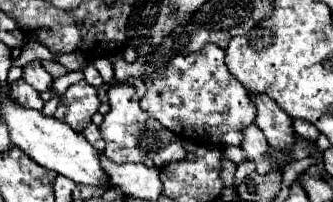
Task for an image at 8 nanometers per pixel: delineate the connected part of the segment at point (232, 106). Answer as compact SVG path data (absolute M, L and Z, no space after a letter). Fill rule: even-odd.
M206 44L200 52L188 56L174 56L166 68L166 76L146 88L146 96L140 100L142 110L178 138L194 144L240 146L242 128L254 122L254 104L246 88L230 74L224 62L224 50L214 44Z

